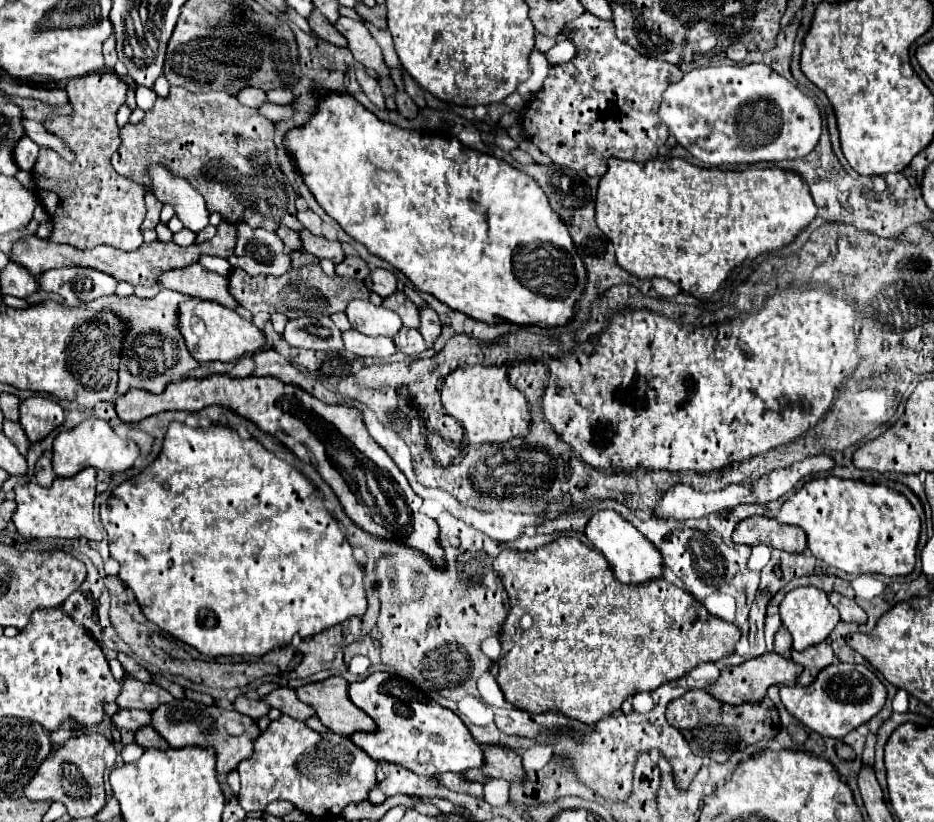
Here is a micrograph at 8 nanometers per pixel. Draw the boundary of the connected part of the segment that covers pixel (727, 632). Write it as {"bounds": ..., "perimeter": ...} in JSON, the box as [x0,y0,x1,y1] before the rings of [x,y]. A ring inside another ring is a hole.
{"bounds":[493,537,741,723],"perimeter":[[[559,537],[557,541],[533,551],[533,553],[523,553],[523,551],[511,551],[505,549],[499,553],[499,557],[495,559],[493,565],[499,565],[501,573],[503,573],[503,587],[509,595],[511,601],[511,609],[509,615],[503,623],[503,631],[501,631],[501,645],[503,645],[503,653],[499,657],[499,661],[495,661],[493,673],[495,679],[499,683],[499,687],[505,693],[505,699],[509,703],[513,703],[517,709],[529,711],[529,713],[545,713],[551,709],[557,709],[561,715],[569,717],[569,719],[577,719],[581,723],[597,723],[599,719],[611,715],[613,711],[617,711],[621,707],[621,703],[639,693],[639,691],[655,691],[659,685],[675,681],[683,675],[687,675],[697,663],[701,661],[719,661],[721,657],[727,657],[735,651],[735,645],[741,637],[739,629],[733,623],[727,623],[719,617],[713,617],[693,595],[677,589],[675,585],[667,583],[665,579],[655,579],[655,581],[647,581],[645,585],[623,585],[619,583],[613,573],[609,571],[609,565],[605,561],[605,557],[601,557],[601,553],[597,553],[595,549],[589,549],[587,545],[583,545],[579,539],[573,537]],[[529,615],[531,617],[531,625],[523,625],[523,617]]]}

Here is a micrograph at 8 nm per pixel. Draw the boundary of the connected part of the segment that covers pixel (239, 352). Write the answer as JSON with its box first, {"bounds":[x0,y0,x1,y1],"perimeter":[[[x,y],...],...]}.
{"bounds":[179,299,267,363],"perimeter":[[[189,299],[189,301],[181,303],[181,307],[179,307],[179,329],[181,329],[181,333],[187,341],[189,353],[201,363],[205,363],[205,361],[231,363],[231,361],[237,361],[239,357],[247,355],[247,353],[257,353],[267,343],[263,331],[259,331],[253,325],[253,321],[239,317],[235,311],[231,311],[223,305],[199,301],[199,299]]]}

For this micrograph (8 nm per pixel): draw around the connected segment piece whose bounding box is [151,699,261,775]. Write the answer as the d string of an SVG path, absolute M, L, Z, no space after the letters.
M175 699L169 705L157 707L151 715L153 715L151 727L157 729L161 737L165 737L171 749L181 749L181 747L191 747L191 745L213 747L219 775L227 775L229 771L235 771L241 761L249 759L253 755L253 741L261 733L257 723L247 715L241 715L237 711L227 711L215 705L207 707L191 699Z

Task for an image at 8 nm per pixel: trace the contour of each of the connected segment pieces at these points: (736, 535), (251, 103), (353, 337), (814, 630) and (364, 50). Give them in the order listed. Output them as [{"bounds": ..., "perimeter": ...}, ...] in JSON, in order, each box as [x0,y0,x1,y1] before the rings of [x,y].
[{"bounds":[733,517,807,553],"perimeter":[[[769,517],[743,519],[733,531],[733,541],[751,547],[769,545],[787,553],[803,553],[807,547],[805,531],[793,525],[781,525],[777,519]]]},{"bounds":[237,89,267,109],"perimeter":[[[243,89],[243,93],[239,93],[237,99],[239,99],[241,105],[247,105],[247,107],[255,107],[257,109],[267,99],[267,95],[261,89]]]},{"bounds":[343,329,397,359],"perimeter":[[[355,329],[343,333],[345,349],[359,355],[359,357],[373,357],[373,359],[387,359],[391,357],[397,347],[389,337],[367,337]]]},{"bounds":[781,587,839,651],"perimeter":[[[799,587],[785,595],[785,599],[781,603],[781,621],[793,637],[793,649],[803,651],[803,649],[817,645],[829,637],[833,627],[839,623],[839,613],[829,603],[825,591],[821,591],[817,587]]]},{"bounds":[335,17,397,97],"perimeter":[[[341,17],[335,27],[339,29],[341,35],[347,37],[349,41],[349,49],[355,57],[357,63],[365,65],[367,69],[373,69],[377,75],[379,75],[379,85],[383,89],[383,95],[385,97],[393,97],[397,93],[397,87],[391,79],[391,71],[389,67],[385,65],[383,61],[383,53],[381,53],[381,47],[377,45],[377,41],[371,37],[369,29],[359,23],[359,21],[353,21],[353,19],[347,19],[347,17]]]}]

